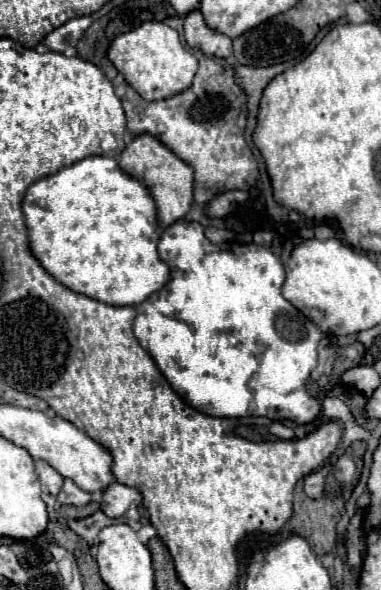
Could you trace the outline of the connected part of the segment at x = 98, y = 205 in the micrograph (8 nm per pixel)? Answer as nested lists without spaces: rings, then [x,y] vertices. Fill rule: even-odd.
[[[93,155],[61,169],[55,175],[35,181],[25,191],[21,209],[33,257],[51,277],[55,277],[55,281],[75,293],[107,305],[139,305],[169,281],[169,267],[165,267],[157,253],[161,229],[157,223],[155,203],[147,187],[123,173],[113,157]]]

